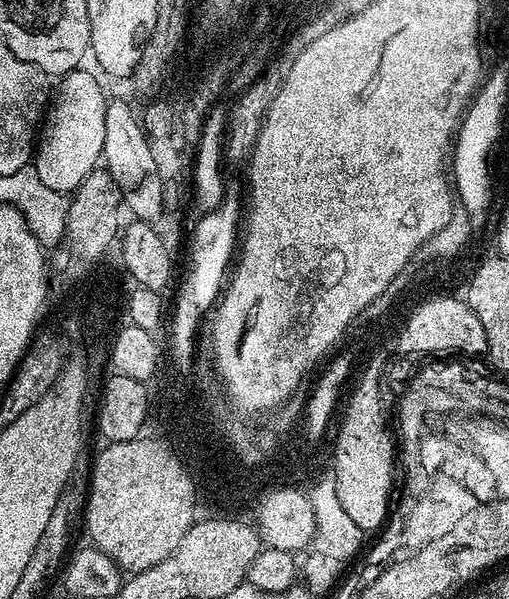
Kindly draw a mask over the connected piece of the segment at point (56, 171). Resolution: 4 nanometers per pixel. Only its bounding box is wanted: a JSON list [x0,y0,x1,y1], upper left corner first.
[33,69,108,189]

